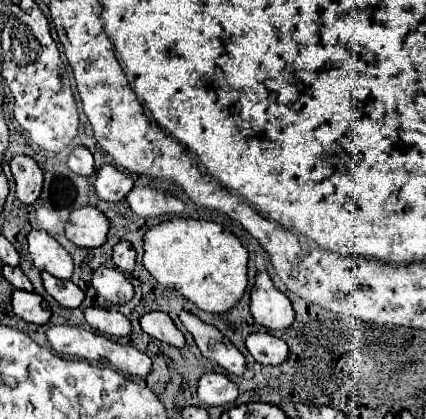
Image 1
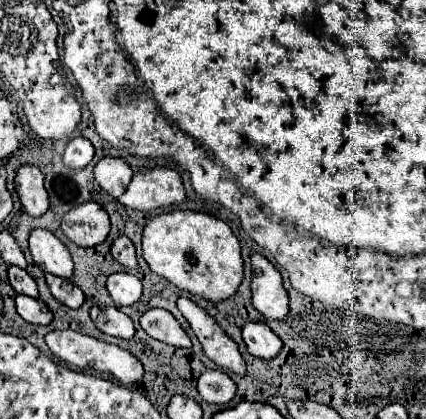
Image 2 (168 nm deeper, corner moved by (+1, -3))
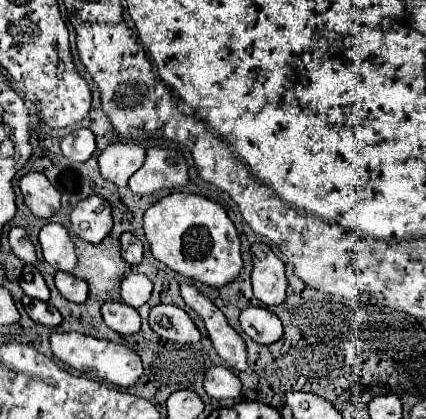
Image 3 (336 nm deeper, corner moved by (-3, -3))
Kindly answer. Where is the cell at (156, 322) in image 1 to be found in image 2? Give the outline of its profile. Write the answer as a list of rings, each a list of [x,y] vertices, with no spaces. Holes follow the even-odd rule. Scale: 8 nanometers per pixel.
[[[148,309],[140,317],[140,325],[152,339],[166,341],[166,343],[172,341],[172,345],[178,345],[178,347],[192,347],[190,337],[182,329],[182,325],[166,309]]]

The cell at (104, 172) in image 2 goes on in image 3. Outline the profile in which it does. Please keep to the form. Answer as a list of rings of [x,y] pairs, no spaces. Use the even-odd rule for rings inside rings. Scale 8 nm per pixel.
[[[114,143],[108,145],[100,157],[100,173],[106,181],[126,187],[128,179],[142,167],[146,157],[146,149],[140,145],[126,145],[126,143]]]

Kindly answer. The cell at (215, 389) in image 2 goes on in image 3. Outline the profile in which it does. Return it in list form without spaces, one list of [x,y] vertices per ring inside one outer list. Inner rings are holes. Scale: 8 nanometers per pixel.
[[[210,367],[204,375],[204,389],[212,399],[236,399],[240,395],[240,379],[226,367]]]

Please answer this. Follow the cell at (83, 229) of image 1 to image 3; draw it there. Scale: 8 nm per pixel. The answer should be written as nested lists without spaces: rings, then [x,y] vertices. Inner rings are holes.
[[[92,195],[88,199],[82,199],[72,215],[72,233],[88,243],[100,243],[104,237],[108,237],[112,229],[112,213],[108,201],[104,201],[98,195]]]

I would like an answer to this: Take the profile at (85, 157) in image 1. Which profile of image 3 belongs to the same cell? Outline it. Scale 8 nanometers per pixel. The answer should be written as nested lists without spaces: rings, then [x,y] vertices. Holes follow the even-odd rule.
[[[78,129],[70,135],[66,135],[60,143],[64,157],[68,157],[70,161],[88,161],[96,149],[94,143],[94,133],[90,129]]]

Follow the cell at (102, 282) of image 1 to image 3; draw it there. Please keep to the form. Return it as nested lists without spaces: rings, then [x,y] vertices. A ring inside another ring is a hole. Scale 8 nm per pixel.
[[[128,273],[124,281],[120,283],[120,295],[122,301],[130,307],[140,307],[150,299],[152,293],[152,281],[146,275],[140,273]]]

